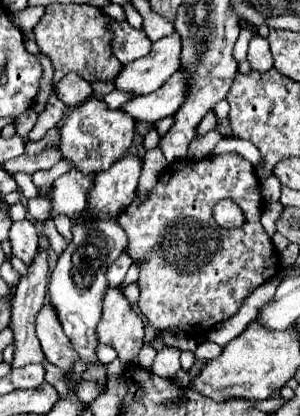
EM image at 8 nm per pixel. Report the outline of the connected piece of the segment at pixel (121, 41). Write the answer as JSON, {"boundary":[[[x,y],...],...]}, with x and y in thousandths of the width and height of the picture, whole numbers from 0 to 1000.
{"boundary":[[[367,53],[367,67],[373,67],[373,82],[380,82],[380,106],[373,106],[373,120],[380,120],[380,135],[407,149],[407,154],[427,154],[453,139],[473,139],[500,125],[500,91],[487,87],[480,72],[453,72],[440,67],[427,53]]]}

